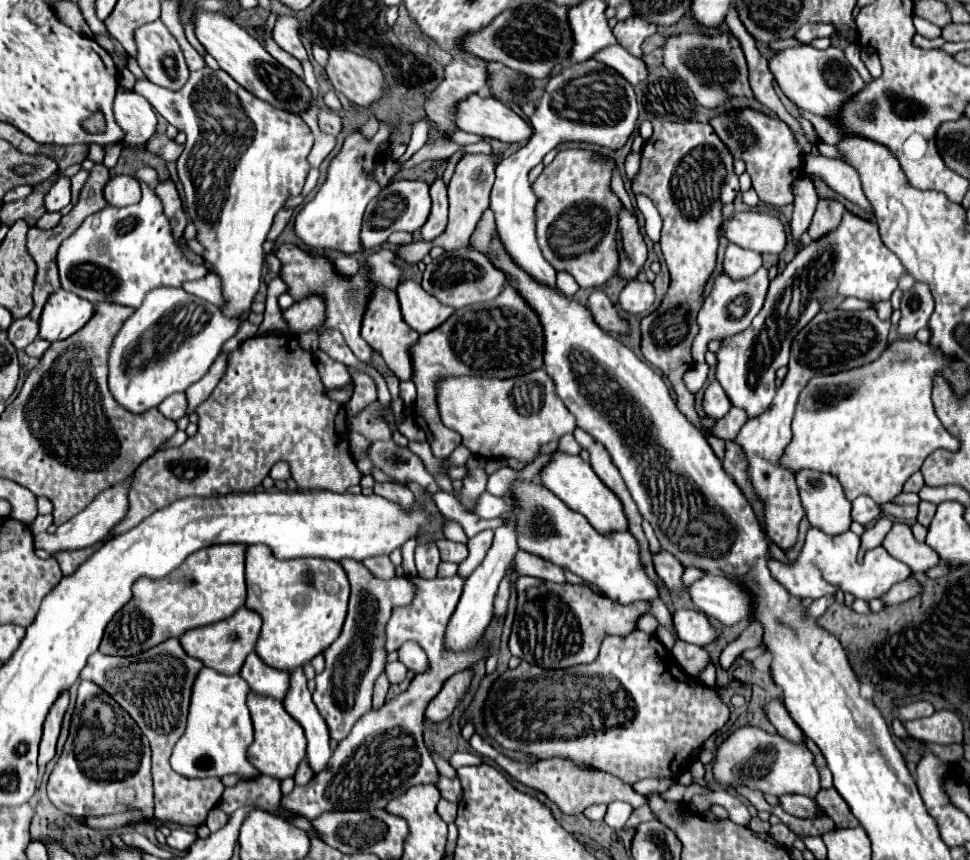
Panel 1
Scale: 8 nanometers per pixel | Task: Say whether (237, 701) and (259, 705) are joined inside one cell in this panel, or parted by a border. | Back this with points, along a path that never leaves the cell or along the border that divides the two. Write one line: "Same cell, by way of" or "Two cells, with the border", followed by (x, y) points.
Two cells, with the border (252, 691), (249, 694), (247, 704), (254, 728), (254, 740), (251, 747), (247, 750), (247, 758), (255, 768), (259, 769), (262, 775)

